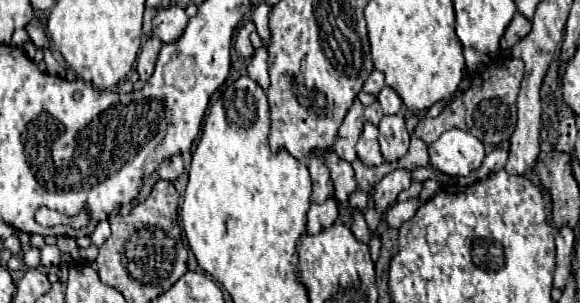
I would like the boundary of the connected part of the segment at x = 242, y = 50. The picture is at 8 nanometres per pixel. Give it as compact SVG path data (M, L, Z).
M242 27L238 33L236 33L236 41L234 41L234 49L240 57L252 57L254 53L254 47L248 39L248 27Z

